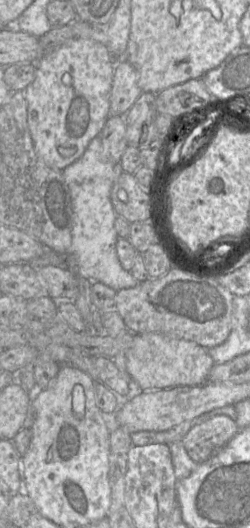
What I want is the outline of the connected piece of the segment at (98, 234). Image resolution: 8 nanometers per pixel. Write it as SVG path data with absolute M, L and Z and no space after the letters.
M99 133L90 141L83 155L62 171L71 194L73 212L72 243L68 252L63 256L46 250L41 257L29 263L31 266L38 268L72 262L79 277L103 283L116 291L140 283L130 271L123 269L116 252L119 237L114 227L117 214L111 202L111 190L119 171L119 164L109 162L104 156Z

